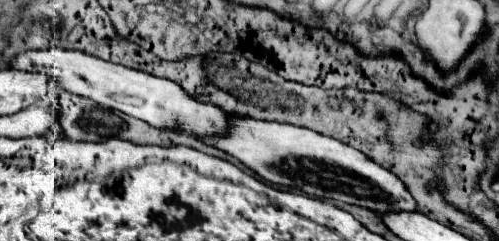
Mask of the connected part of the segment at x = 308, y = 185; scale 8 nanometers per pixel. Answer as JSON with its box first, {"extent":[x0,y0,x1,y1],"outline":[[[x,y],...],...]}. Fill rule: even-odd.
{"extent":[199,115,417,213],"outline":[[[233,115],[225,135],[213,135],[213,139],[199,141],[235,157],[247,169],[277,187],[293,187],[317,199],[335,199],[381,213],[417,211],[415,199],[409,195],[399,177],[367,159],[361,151],[305,127]]]}

